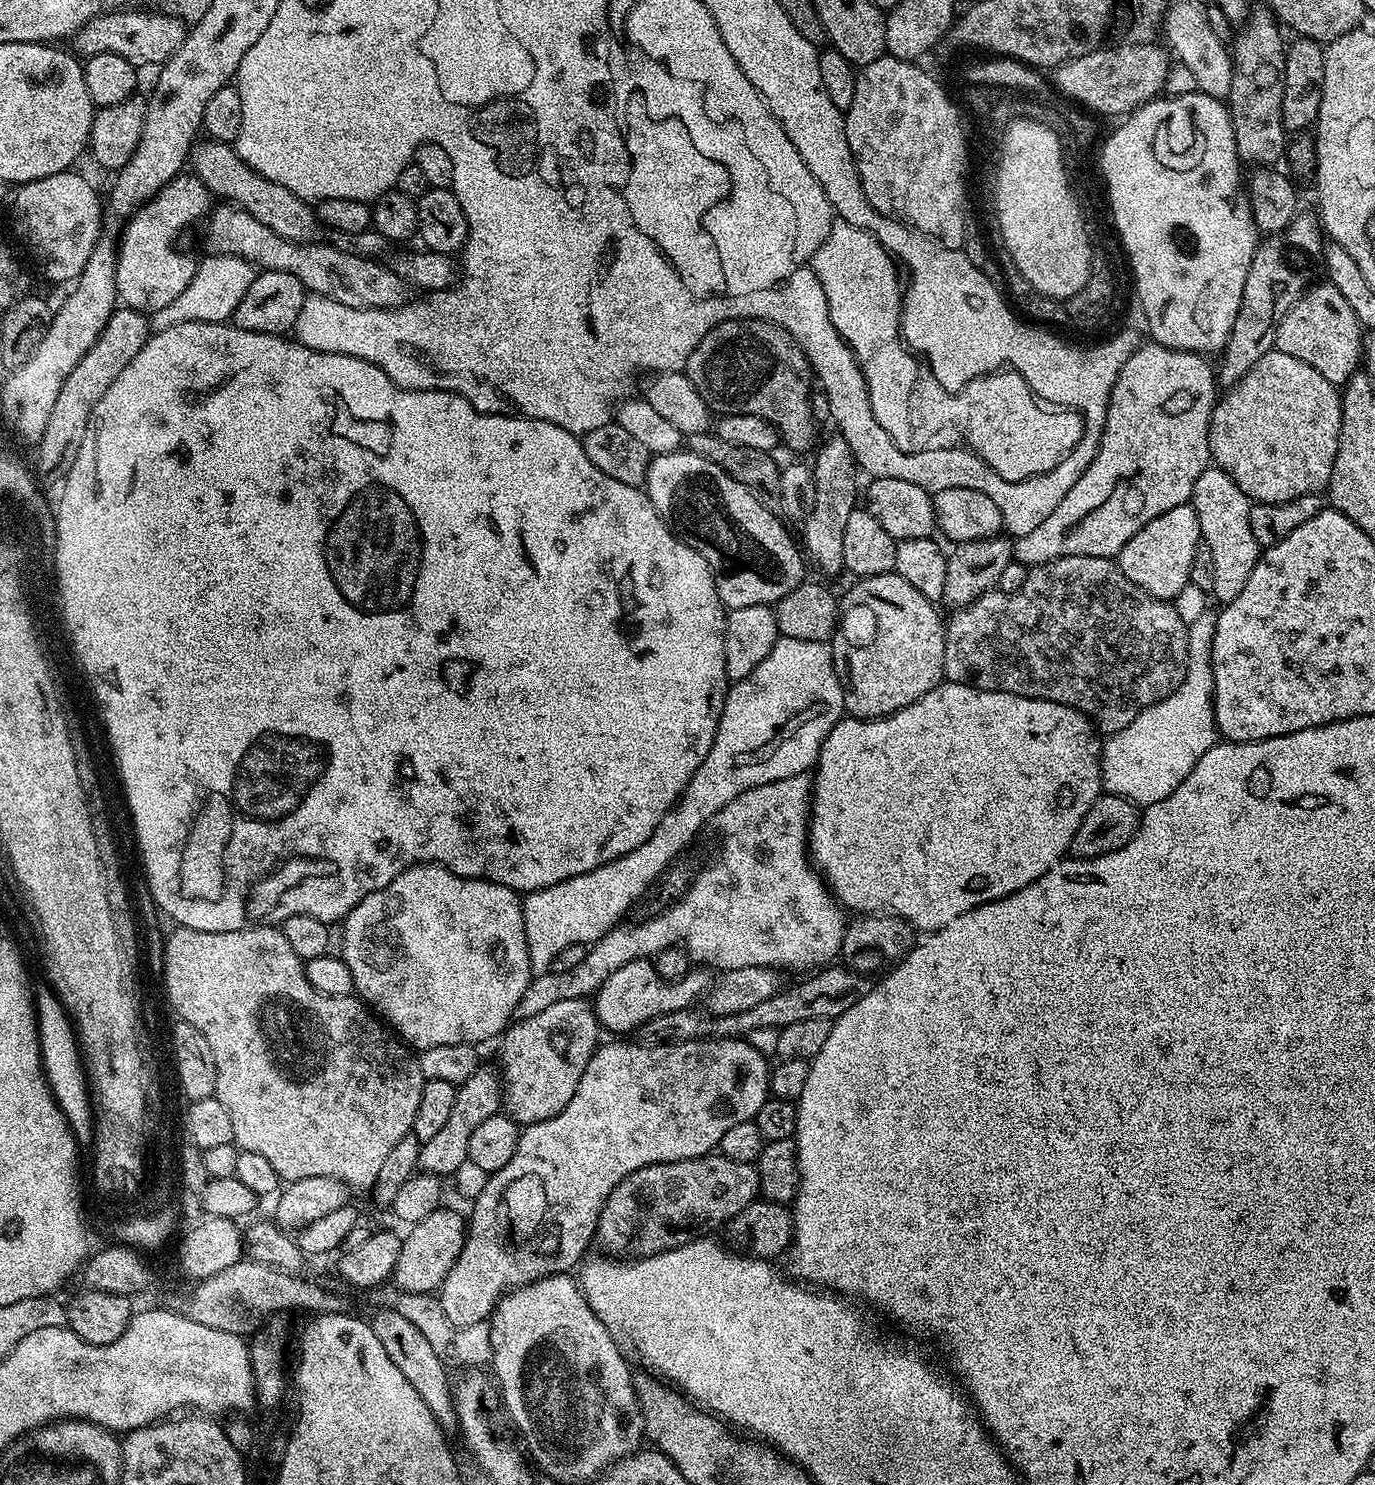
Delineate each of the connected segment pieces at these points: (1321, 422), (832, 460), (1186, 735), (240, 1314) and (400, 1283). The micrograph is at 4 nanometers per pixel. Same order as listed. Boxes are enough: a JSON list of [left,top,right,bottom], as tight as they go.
[[1208,351,1342,504],[802,434,858,576],[1100,634,1218,806],[164,1258,344,1336],[390,1206,465,1293]]

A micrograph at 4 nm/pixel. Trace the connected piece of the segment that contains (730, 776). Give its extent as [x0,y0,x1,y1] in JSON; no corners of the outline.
[523,635,844,976]

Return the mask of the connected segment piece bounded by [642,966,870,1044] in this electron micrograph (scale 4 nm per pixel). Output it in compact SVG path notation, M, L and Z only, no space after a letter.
M824 966L813 971L805 980L797 984L781 987L766 1002L758 1002L751 1010L742 1010L742 1014L726 1014L725 1016L711 1016L703 1014L699 1016L696 1010L682 1012L663 1012L661 1016L655 1016L648 1021L642 1029L643 1039L657 1044L681 1044L687 1040L701 1038L748 1038L751 1032L760 1032L763 1028L779 1030L790 1026L794 1022L806 1022L806 1018L822 1018L823 1020L835 1020L842 1015L858 998L862 998L868 991L870 984L861 973L852 971L847 966Z

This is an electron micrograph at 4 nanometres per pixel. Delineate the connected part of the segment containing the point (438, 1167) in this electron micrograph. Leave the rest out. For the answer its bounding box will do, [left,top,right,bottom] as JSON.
[418,1066,502,1178]

